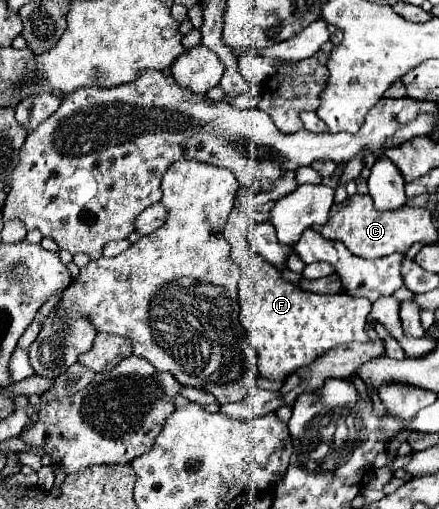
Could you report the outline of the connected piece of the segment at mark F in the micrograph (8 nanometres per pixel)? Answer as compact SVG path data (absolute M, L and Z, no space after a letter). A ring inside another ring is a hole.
M231 219L225 227L225 237L233 247L231 259L241 267L239 281L239 319L247 331L247 341L259 351L259 379L267 389L277 391L289 371L309 365L319 355L329 351L333 345L351 341L369 341L367 337L367 315L371 311L371 301L353 295L319 295L305 291L293 283L281 279L279 271L265 261L255 247L247 241L247 251L243 251L247 235L247 223L241 227L241 219Z

